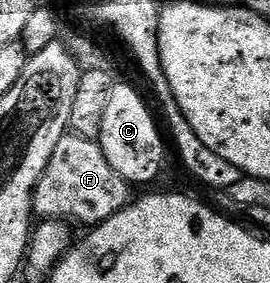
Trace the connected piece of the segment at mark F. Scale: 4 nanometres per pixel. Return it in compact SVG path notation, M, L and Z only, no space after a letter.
M68 134L57 142L57 150L43 171L33 197L33 212L43 220L62 220L94 226L104 224L113 214L132 203L132 185L105 158L94 139Z

